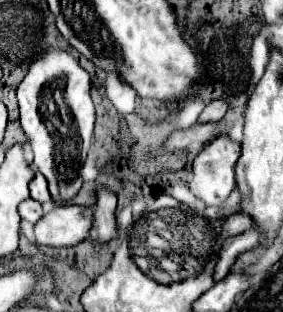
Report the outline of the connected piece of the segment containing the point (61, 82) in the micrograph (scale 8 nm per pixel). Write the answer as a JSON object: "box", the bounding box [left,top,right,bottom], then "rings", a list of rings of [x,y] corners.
{"box":[18,50,94,202],"rings":[[[46,50],[30,64],[30,70],[18,86],[22,130],[34,150],[34,164],[48,180],[54,202],[68,202],[82,186],[80,168],[86,162],[92,130],[94,104],[90,100],[88,72],[64,50]]]}

